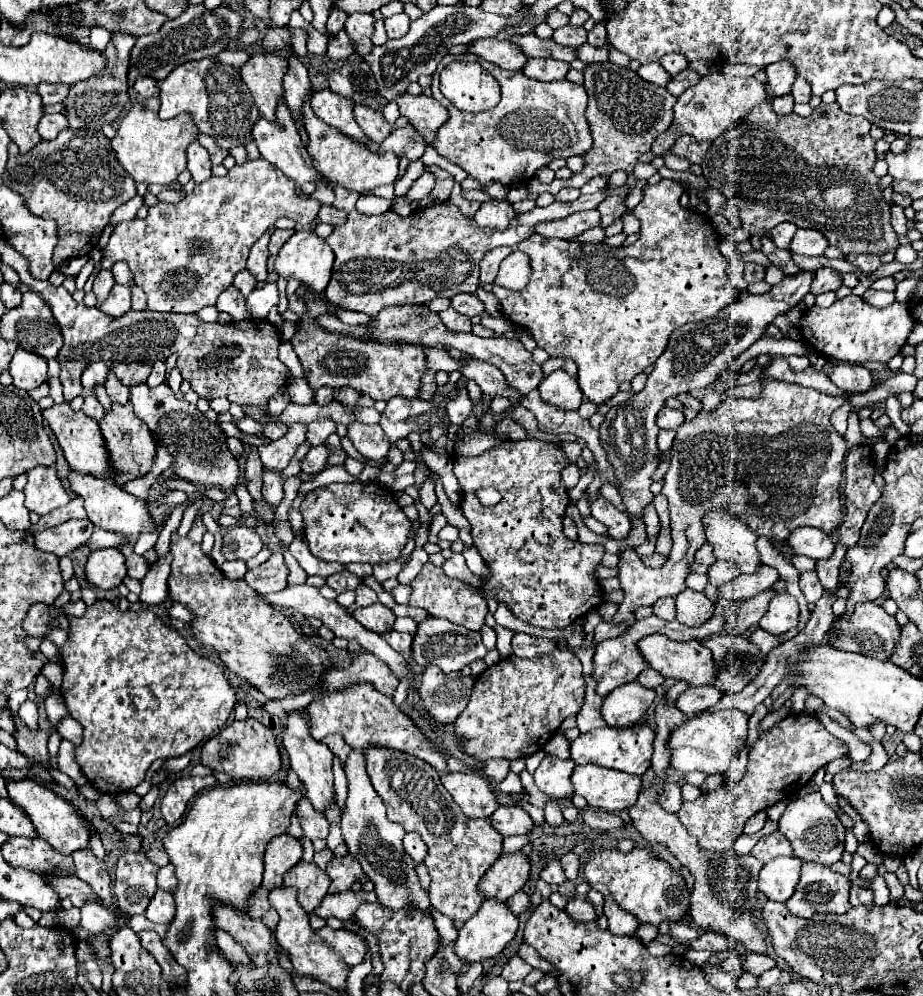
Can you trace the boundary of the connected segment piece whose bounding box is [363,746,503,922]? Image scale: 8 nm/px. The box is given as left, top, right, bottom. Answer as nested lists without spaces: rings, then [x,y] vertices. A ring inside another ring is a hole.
[[[369,746],[363,756],[371,784],[387,806],[387,818],[401,824],[405,832],[419,832],[429,848],[425,864],[431,874],[429,896],[433,908],[453,920],[469,920],[483,902],[479,882],[503,850],[501,834],[493,830],[489,820],[465,816],[443,788],[439,772],[421,758],[383,746]]]

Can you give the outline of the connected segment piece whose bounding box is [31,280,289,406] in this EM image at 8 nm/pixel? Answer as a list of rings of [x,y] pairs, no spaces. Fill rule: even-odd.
[[[35,280],[31,290],[39,292],[39,296],[49,304],[63,332],[65,344],[57,358],[61,364],[59,378],[65,402],[71,402],[83,392],[81,374],[89,362],[103,360],[109,366],[113,362],[153,364],[165,360],[169,352],[179,354],[177,366],[183,378],[189,380],[191,388],[207,400],[227,398],[239,406],[265,406],[289,378],[287,366],[277,358],[277,348],[281,344],[279,332],[267,320],[245,320],[221,326],[217,322],[205,324],[195,314],[157,314],[151,310],[131,310],[131,314],[125,314],[123,318],[109,318],[107,314],[101,314],[99,308],[75,304],[63,286],[53,288],[47,280]]]

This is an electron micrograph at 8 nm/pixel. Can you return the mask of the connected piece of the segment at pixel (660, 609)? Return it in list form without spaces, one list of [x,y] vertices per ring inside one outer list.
[[[673,596],[661,598],[661,602],[655,602],[653,612],[663,620],[675,620],[675,598]]]

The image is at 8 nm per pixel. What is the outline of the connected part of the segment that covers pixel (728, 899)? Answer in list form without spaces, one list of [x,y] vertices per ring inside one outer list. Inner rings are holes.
[[[659,702],[657,706],[657,736],[655,736],[655,750],[653,750],[653,770],[657,772],[655,786],[647,792],[641,792],[635,806],[631,808],[631,822],[635,828],[641,832],[641,836],[647,842],[661,842],[665,844],[675,858],[689,868],[689,872],[695,878],[693,894],[691,894],[691,918],[697,928],[703,930],[713,930],[713,932],[723,932],[729,938],[737,940],[745,950],[757,952],[757,954],[767,954],[767,936],[761,928],[755,924],[755,916],[763,910],[761,904],[761,894],[757,888],[759,872],[763,864],[753,858],[751,854],[737,854],[735,850],[725,850],[725,852],[713,852],[713,850],[703,850],[693,836],[683,828],[679,818],[675,814],[665,812],[657,804],[657,796],[663,790],[665,784],[665,770],[669,768],[669,748],[667,748],[667,734],[673,726],[679,726],[681,722],[687,720],[685,714],[681,714],[675,704],[665,704]]]

